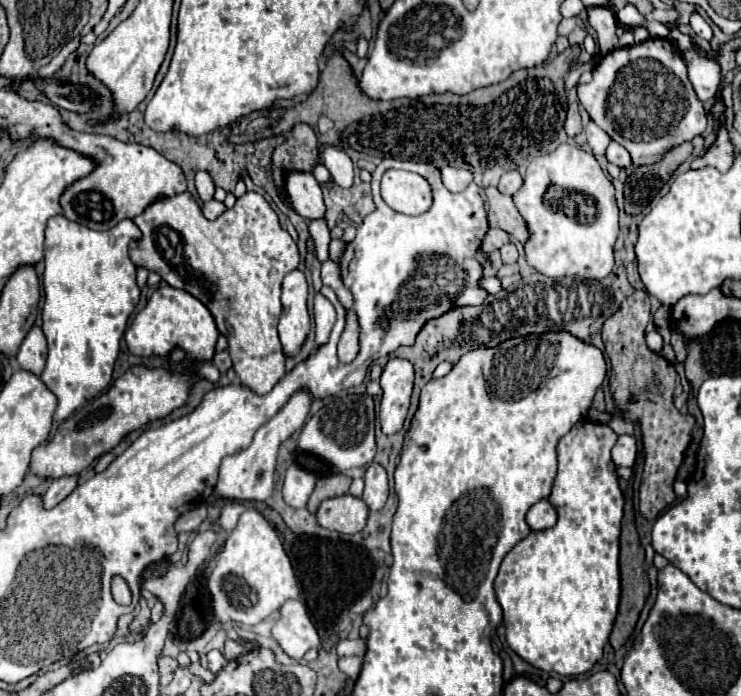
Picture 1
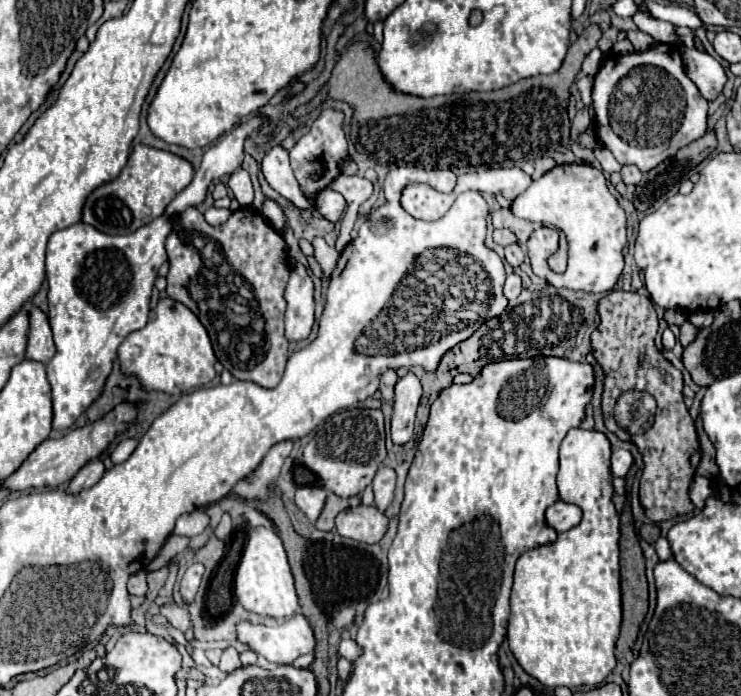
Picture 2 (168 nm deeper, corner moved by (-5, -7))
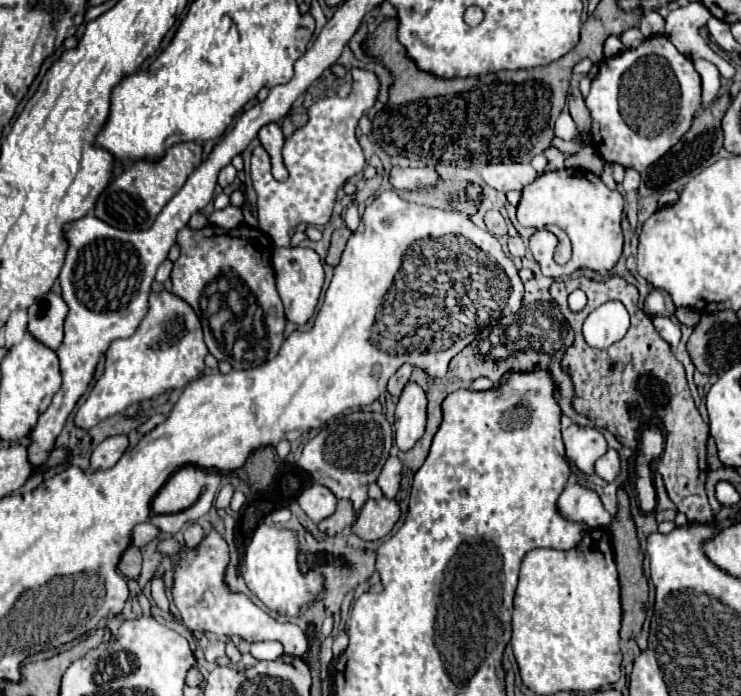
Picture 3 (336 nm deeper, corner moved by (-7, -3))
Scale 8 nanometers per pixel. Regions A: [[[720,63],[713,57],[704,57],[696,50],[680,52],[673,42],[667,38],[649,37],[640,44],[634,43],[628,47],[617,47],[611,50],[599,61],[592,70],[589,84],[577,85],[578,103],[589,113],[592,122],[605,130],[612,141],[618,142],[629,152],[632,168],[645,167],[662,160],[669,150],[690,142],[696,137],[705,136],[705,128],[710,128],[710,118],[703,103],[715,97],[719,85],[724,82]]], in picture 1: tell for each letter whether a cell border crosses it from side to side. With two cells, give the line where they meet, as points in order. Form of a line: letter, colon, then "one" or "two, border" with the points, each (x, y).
A: two, border (682, 52), (681, 55), (687, 67), (688, 80), (696, 93), (696, 97), (702, 103)

